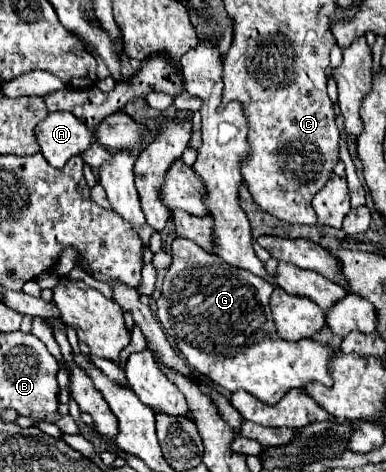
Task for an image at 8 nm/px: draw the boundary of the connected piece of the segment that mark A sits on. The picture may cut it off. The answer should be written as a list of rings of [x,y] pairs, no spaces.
[[[66,111],[50,113],[36,125],[34,133],[42,155],[56,169],[62,169],[70,157],[84,153],[96,143],[96,133]]]

